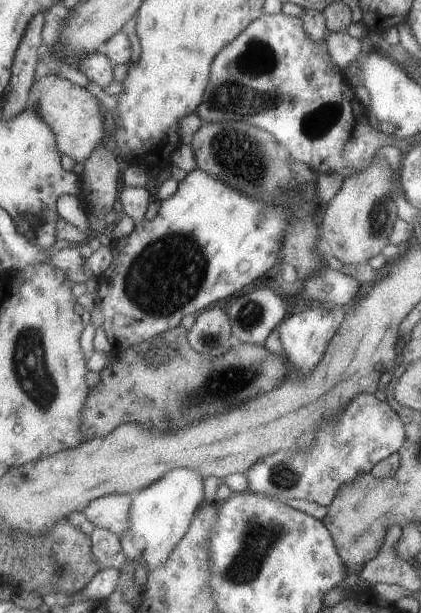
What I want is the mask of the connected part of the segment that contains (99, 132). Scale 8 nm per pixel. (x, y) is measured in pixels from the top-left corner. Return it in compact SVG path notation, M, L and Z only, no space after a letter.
M39 71L35 78L35 87L39 90L36 110L54 131L61 155L68 155L75 162L84 163L96 147L103 147L107 135L99 112L99 100L87 88L49 71Z

